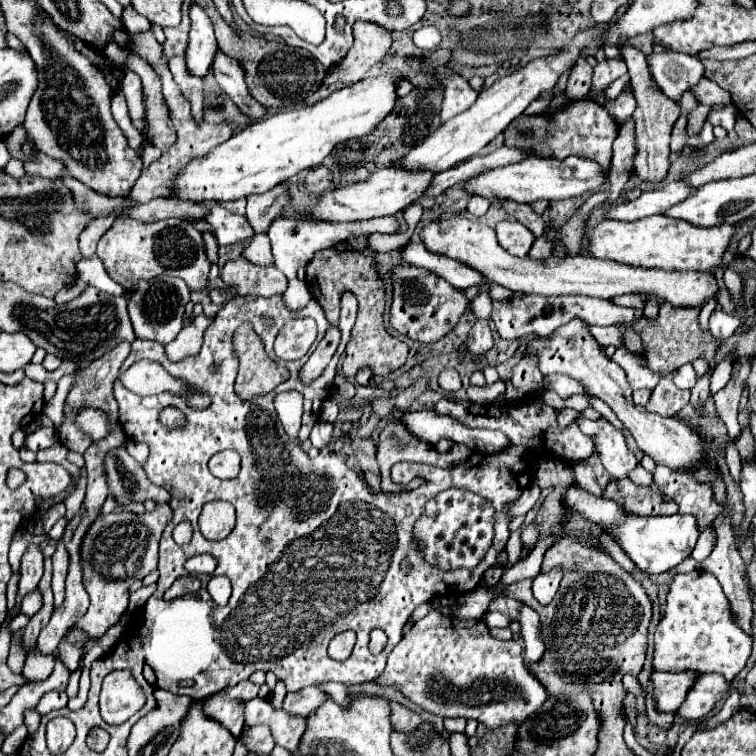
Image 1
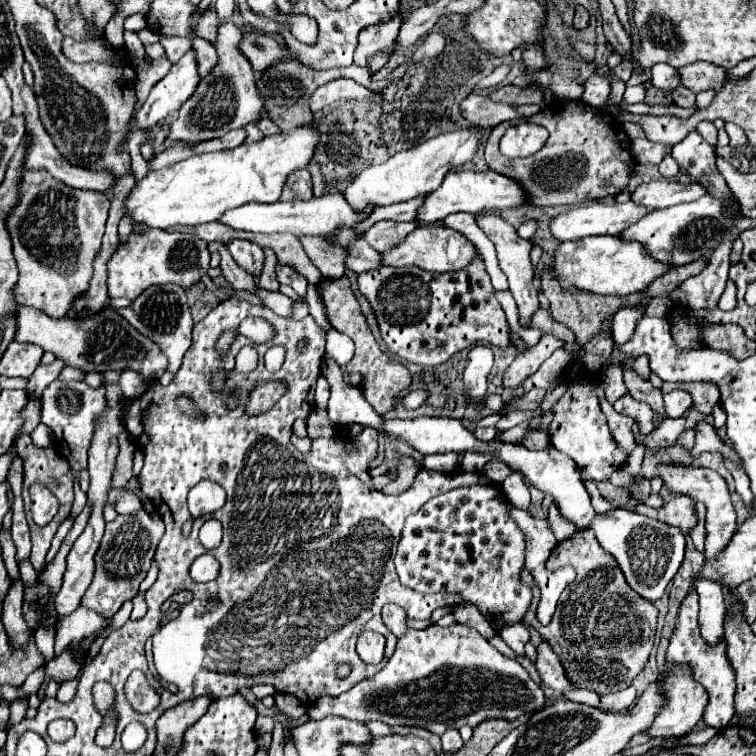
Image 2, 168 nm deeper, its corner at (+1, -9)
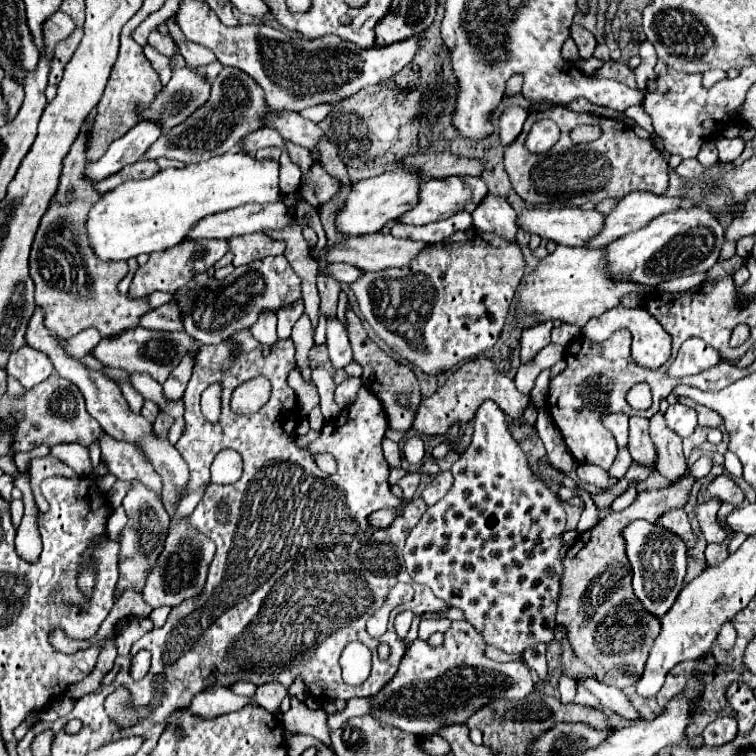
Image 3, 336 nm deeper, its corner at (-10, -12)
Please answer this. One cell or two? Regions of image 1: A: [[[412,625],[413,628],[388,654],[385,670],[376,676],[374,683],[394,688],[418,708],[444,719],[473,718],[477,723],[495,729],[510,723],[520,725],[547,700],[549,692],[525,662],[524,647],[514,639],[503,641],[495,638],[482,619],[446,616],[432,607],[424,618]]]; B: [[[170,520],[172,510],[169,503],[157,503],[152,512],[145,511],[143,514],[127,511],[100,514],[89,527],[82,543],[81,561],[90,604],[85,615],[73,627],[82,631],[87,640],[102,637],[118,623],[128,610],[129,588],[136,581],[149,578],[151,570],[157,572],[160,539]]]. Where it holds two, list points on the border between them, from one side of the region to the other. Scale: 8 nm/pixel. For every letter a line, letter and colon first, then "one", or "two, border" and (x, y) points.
A: one
B: one

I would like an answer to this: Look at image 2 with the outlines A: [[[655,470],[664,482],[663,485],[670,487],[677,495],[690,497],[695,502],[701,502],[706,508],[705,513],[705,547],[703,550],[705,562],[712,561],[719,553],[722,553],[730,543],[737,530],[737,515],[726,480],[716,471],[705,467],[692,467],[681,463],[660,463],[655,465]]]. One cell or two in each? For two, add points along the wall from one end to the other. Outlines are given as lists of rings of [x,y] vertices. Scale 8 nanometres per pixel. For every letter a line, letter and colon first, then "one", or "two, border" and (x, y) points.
A: one

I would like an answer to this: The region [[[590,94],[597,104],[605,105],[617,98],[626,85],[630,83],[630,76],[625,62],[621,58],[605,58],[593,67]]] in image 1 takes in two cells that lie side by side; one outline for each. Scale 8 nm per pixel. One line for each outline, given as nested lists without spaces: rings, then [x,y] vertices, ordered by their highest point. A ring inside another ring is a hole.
[[[605,58],[593,67],[593,74],[591,77],[591,89],[590,94],[594,96],[594,100],[597,104],[605,105],[608,102],[608,97],[604,92],[614,80],[620,78],[624,74],[628,74],[627,66],[621,58]]]
[[[624,74],[623,76],[620,76],[620,78],[617,78],[617,80],[614,80],[613,83],[611,83],[604,92],[605,96],[608,97],[608,101],[617,98],[617,96],[621,94],[621,91],[626,89],[626,85],[629,83],[630,76],[628,74]]]

